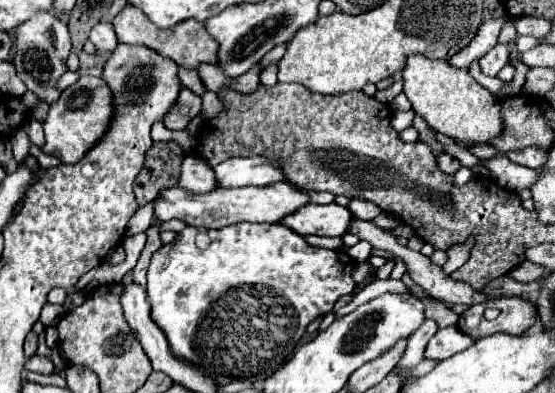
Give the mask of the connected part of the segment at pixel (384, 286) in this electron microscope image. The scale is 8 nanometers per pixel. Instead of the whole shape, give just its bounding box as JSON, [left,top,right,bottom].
[336,280,408,318]

